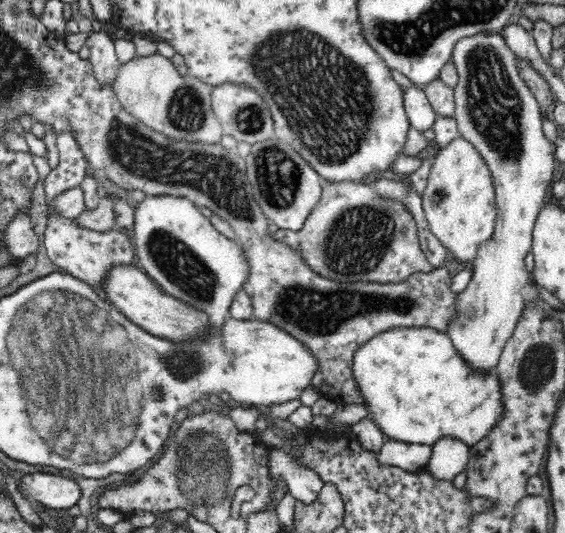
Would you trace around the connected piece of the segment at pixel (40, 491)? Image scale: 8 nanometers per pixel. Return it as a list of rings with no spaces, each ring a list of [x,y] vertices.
[[[36,472],[24,476],[19,487],[49,509],[68,509],[80,500],[80,486],[64,476]]]

